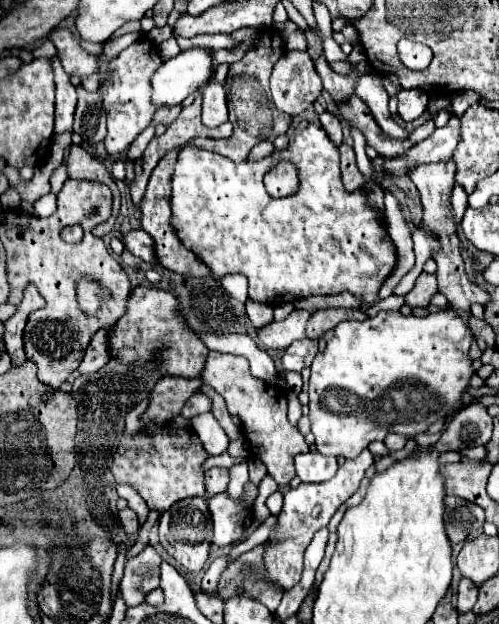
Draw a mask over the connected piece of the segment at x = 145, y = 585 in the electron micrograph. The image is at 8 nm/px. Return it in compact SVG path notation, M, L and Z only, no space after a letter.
M152 544L144 546L144 550L138 556L134 556L132 560L126 562L124 578L120 582L126 606L136 606L140 602L144 602L144 596L150 590L158 588L160 564L162 564L162 558L154 550Z

